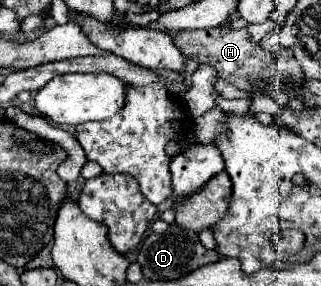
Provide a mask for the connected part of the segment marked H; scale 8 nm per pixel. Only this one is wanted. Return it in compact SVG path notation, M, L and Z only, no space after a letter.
M221 24L217 28L205 28L205 30L185 30L177 32L173 38L175 46L181 50L185 58L195 58L201 64L209 64L217 70L219 78L227 80L229 84L237 86L239 90L245 90L251 96L273 96L275 90L281 90L285 94L293 94L295 86L301 86L305 82L305 74L301 72L301 66L295 62L291 50L281 50L275 58L259 44L253 44L247 30L227 30L227 24Z

